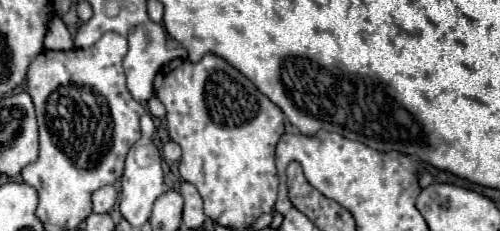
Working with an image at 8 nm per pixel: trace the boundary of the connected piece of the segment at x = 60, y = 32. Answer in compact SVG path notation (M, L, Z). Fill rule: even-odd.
M60 17L52 19L48 33L46 33L46 39L44 39L44 47L54 49L54 51L66 51L66 49L74 47L72 37L70 37L70 33L68 33L68 29Z

